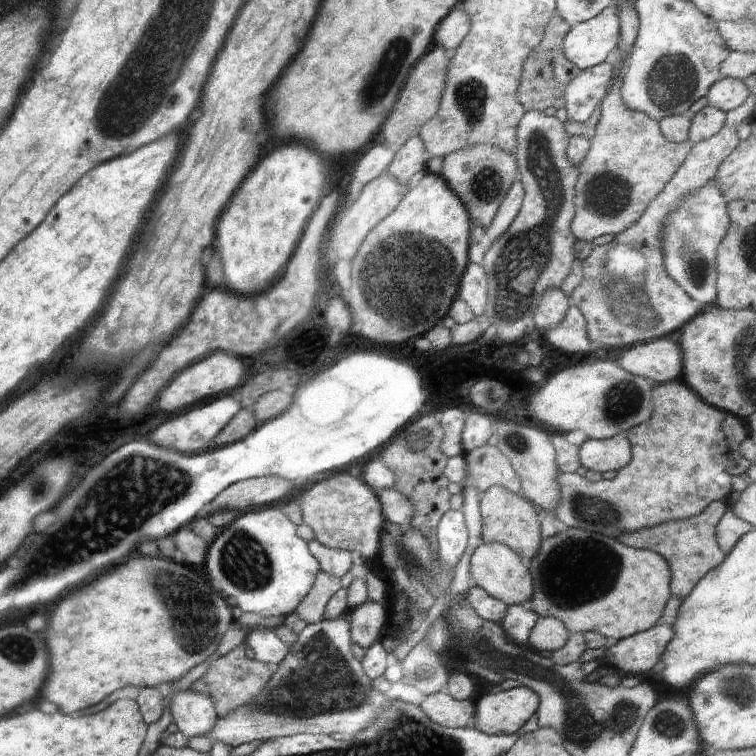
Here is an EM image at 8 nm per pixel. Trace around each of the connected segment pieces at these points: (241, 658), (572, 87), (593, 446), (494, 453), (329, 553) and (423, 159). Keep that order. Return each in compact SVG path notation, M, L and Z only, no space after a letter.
M240 645L231 650L224 656L216 656L208 666L205 674L197 679L190 690L198 690L204 694L210 694L215 700L215 706L218 716L226 716L232 710L236 710L244 705L249 705L269 684L270 677L273 676L273 667L257 659L246 656L245 645Z
M609 60L578 73L564 91L564 108L569 120L586 122L593 116L608 95L613 73Z
M617 435L618 438L604 440L587 439L581 446L581 462L586 470L598 470L601 473L620 470L629 464L630 448L633 450L632 443L628 435Z
M482 444L480 448L465 454L465 457L470 478L464 485L471 481L480 496L494 485L506 487L515 495L521 494L521 482L514 468L497 446Z
M310 540L310 550L320 560L322 572L341 578L356 564L356 557L340 548L328 548L320 544L318 540Z
M418 136L416 138L410 138L406 144L399 147L398 150L394 148L396 156L392 160L392 164L388 166L388 174L394 174L394 178L398 178L398 182L402 184L408 184L410 178L420 172L424 168L424 164L428 164L428 148L424 148L424 140L420 140Z

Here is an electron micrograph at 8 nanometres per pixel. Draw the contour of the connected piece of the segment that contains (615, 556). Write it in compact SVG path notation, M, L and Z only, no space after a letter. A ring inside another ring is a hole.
M569 527L566 532L546 538L542 542L540 552L528 563L536 581L536 592L529 603L533 611L539 617L554 617L561 620L570 634L594 631L606 638L612 638L611 642L652 628L662 616L662 610L670 598L672 583L669 563L661 554L650 550L634 550L620 542L614 540L614 537L607 537L594 531Z

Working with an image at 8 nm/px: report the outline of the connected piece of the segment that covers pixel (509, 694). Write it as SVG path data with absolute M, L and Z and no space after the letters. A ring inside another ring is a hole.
M512 687L495 694L475 697L473 726L489 735L511 735L540 708L540 696L531 688Z

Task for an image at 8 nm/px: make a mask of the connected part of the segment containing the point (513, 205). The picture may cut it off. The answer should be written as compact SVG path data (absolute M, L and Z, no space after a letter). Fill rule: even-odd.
M518 181L509 190L504 204L498 209L497 216L493 218L494 226L490 225L485 230L490 240L496 240L498 236L502 236L504 230L506 230L510 224L513 224L512 220L515 221L518 213L521 212L521 205L524 204L524 198L524 187L522 186L522 182Z

